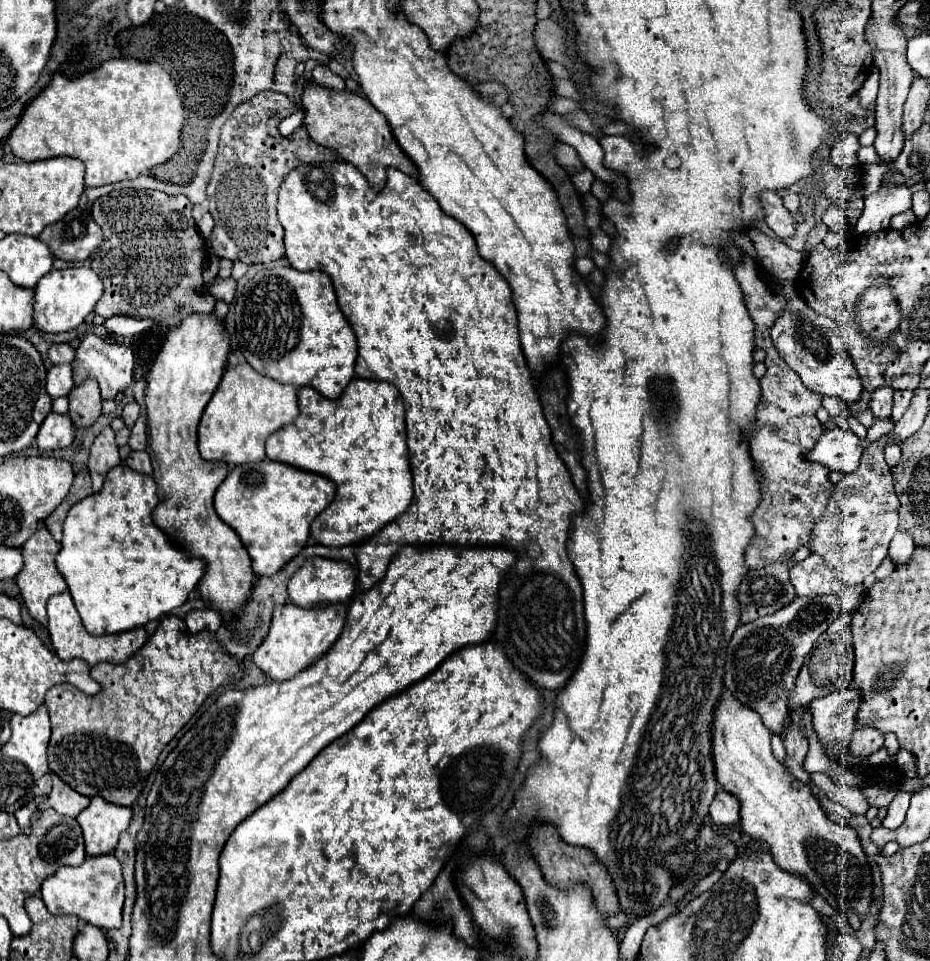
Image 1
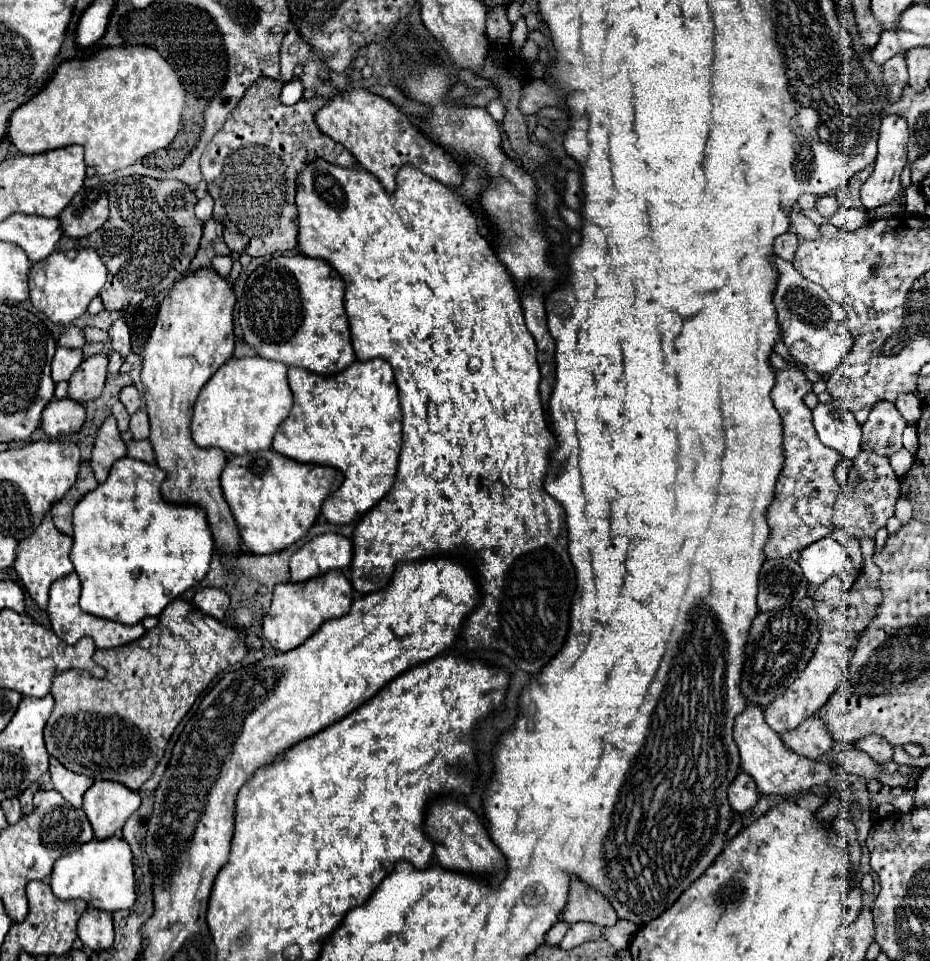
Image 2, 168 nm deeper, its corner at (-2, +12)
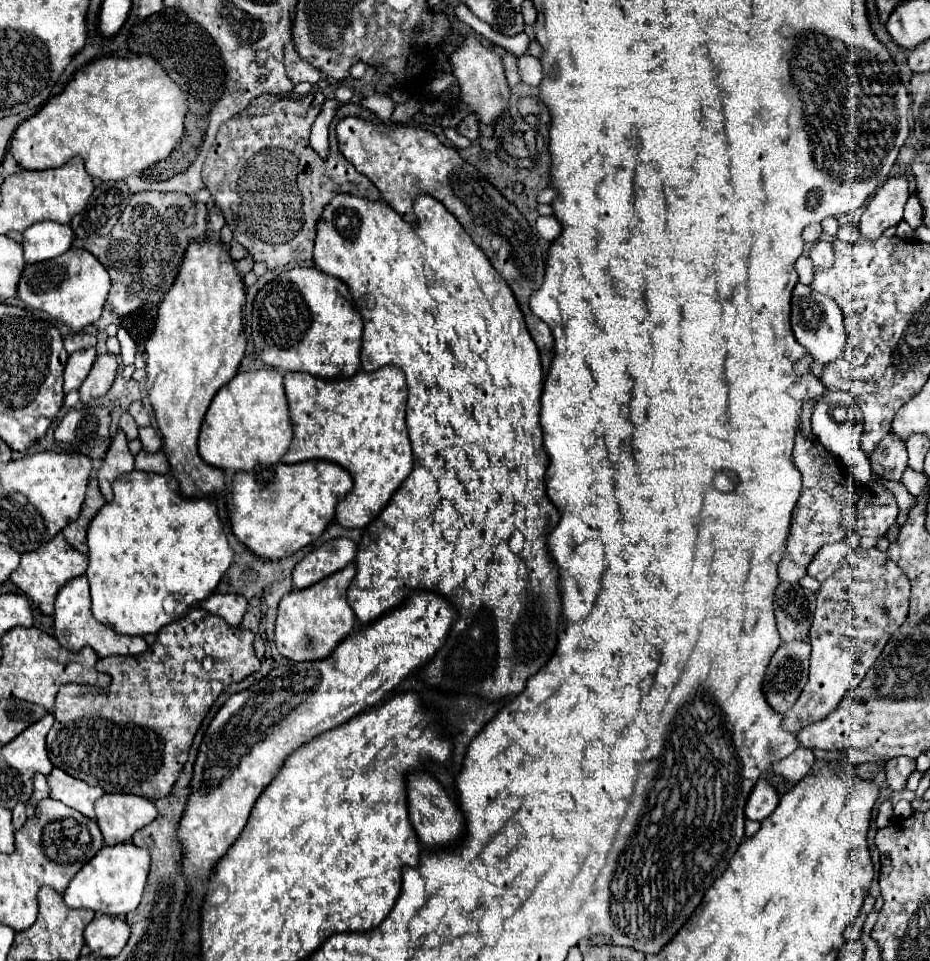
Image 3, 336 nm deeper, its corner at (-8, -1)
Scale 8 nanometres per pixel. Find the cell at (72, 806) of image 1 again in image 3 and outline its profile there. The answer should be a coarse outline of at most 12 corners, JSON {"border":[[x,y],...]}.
{"border":[[56,767],[48,775],[50,797],[96,819],[102,789]]}

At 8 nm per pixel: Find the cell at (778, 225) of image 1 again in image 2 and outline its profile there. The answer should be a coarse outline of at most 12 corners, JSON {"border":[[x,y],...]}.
{"border":[[798,208],[790,212],[790,228],[806,240],[818,236],[818,226]]}

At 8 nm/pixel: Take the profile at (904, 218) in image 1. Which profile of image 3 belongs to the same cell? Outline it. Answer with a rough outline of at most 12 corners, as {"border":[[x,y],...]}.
{"border":[[904,175],[888,179],[860,217],[864,239],[902,221],[910,197]]}

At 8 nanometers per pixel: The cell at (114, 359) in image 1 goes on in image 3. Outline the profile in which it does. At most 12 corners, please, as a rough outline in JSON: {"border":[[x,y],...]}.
{"border":[[118,329],[120,357],[124,365],[134,363],[137,346],[126,329]]}

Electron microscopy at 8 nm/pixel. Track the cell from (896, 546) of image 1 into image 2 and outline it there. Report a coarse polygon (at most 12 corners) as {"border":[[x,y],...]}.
{"border":[[906,498],[896,504],[896,518],[902,524],[912,520],[912,506]]}

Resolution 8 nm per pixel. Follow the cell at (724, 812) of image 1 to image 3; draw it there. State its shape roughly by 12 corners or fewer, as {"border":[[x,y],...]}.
{"border":[[762,777],[746,803],[746,817],[764,821],[778,807],[778,791]]}

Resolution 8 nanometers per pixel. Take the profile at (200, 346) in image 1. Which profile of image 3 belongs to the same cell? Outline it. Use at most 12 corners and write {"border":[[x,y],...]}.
{"border":[[190,241],[146,343],[146,389],[184,497],[228,493],[198,455],[244,357],[244,281]]}

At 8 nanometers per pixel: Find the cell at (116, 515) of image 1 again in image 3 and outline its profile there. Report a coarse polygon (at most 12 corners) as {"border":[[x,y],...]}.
{"border":[[112,483],[88,529],[94,617],[158,633],[232,563],[214,499]]}

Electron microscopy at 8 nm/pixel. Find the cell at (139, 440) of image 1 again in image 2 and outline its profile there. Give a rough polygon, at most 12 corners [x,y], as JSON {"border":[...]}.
{"border":[[140,408],[132,414],[130,432],[134,440],[148,438],[148,416]]}

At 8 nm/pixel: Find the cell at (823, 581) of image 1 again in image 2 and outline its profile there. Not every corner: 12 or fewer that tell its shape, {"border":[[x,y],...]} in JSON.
{"border":[[832,536],[800,552],[798,564],[814,586],[852,570]]}

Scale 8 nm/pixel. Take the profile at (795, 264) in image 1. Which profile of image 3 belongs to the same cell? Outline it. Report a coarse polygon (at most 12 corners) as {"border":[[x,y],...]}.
{"border":[[798,257],[796,271],[802,285],[814,279],[810,257]]}

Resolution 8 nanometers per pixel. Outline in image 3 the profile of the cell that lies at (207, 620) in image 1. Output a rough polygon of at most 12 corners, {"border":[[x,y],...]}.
{"border":[[222,595],[200,603],[210,615],[228,625],[240,625],[246,613],[242,595]]}

